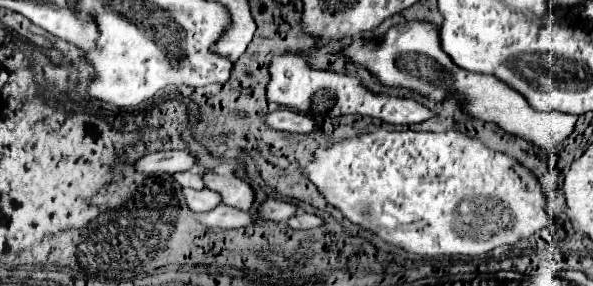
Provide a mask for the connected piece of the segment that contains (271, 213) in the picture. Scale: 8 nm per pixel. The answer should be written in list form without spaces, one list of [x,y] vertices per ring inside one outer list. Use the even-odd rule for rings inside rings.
[[[269,199],[259,209],[261,217],[269,221],[287,221],[289,217],[295,215],[295,211],[297,211],[297,205],[289,201],[279,201],[279,199]]]

